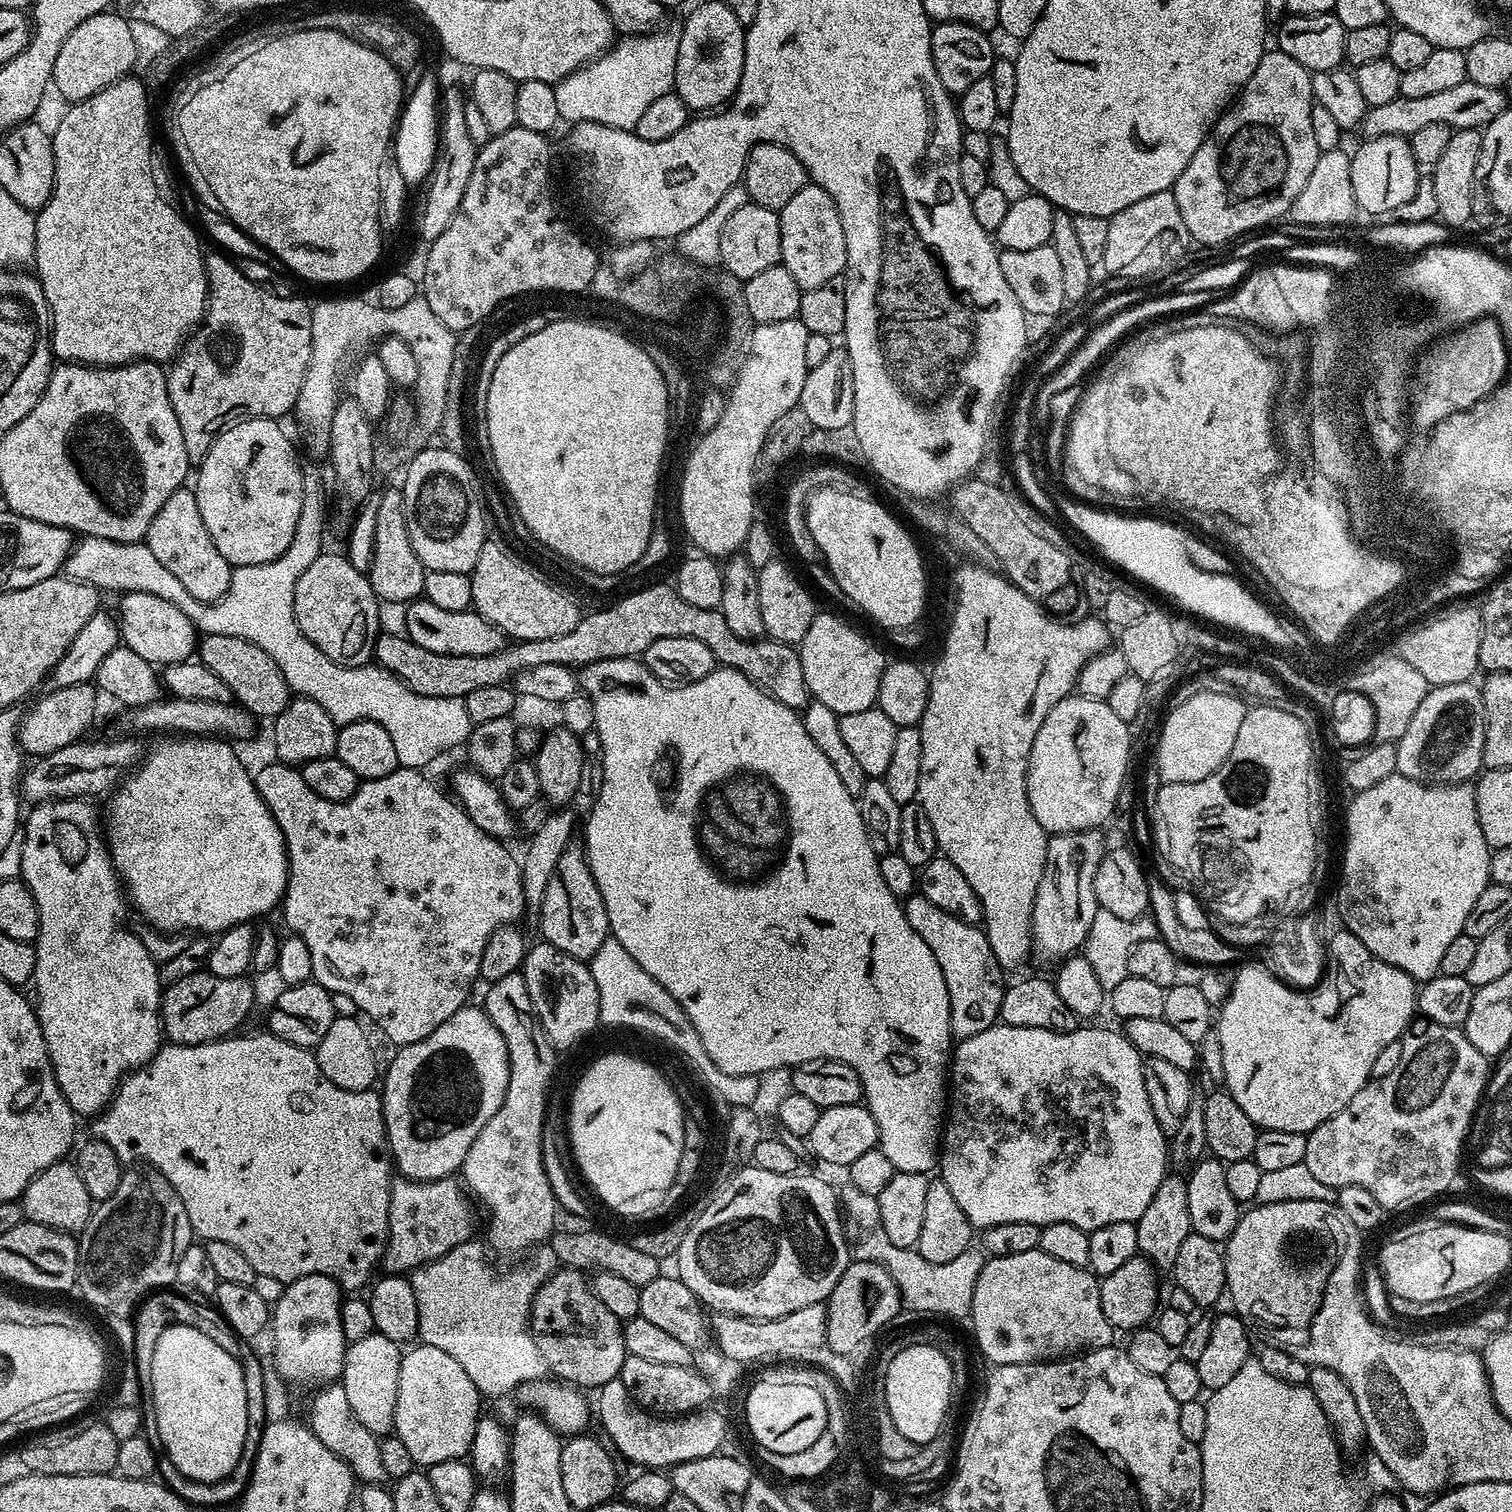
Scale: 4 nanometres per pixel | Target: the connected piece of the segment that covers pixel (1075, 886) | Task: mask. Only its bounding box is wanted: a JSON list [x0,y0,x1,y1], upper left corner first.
[1032,831,1106,962]

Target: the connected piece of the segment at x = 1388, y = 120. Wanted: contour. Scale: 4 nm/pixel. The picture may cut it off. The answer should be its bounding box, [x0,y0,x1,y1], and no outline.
[1362,80,1510,138]

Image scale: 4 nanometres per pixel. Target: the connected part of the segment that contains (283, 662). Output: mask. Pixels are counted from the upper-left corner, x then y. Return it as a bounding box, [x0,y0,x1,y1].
[62,463,474,769]

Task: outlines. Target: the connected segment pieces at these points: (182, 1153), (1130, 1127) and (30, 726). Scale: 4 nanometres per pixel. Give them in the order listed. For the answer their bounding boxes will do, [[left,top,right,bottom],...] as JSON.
[[91,1030,394,1290],[938,1022,1170,1233],[18,683,98,758]]

